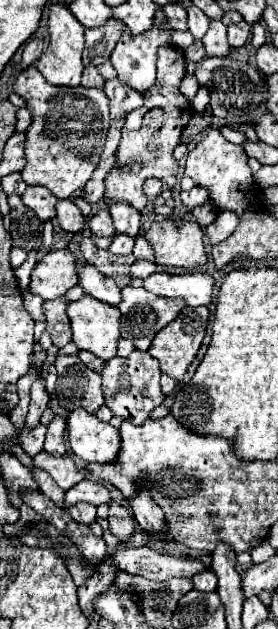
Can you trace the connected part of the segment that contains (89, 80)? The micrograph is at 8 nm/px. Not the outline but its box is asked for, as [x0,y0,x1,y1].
[82,65,106,87]

